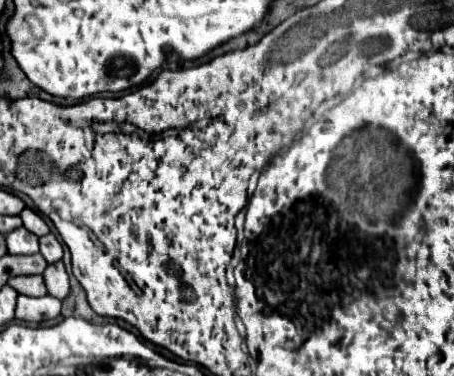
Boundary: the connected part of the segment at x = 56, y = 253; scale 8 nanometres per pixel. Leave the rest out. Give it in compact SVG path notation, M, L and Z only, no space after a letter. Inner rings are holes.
M53 233L39 237L39 245L41 245L41 255L47 259L47 263L55 263L63 257L63 247Z

